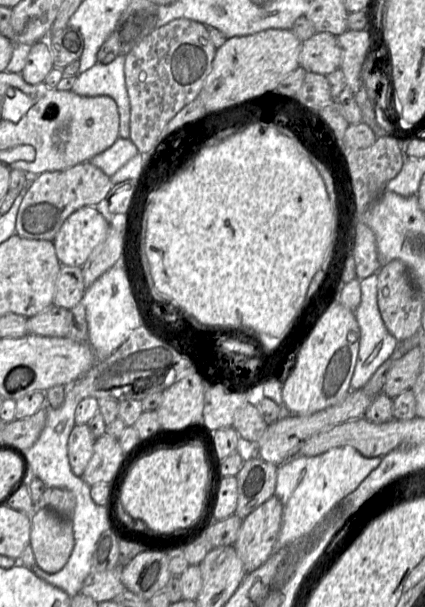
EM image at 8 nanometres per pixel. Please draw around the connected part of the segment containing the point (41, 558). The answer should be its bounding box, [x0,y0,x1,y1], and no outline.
[30,510,75,573]

